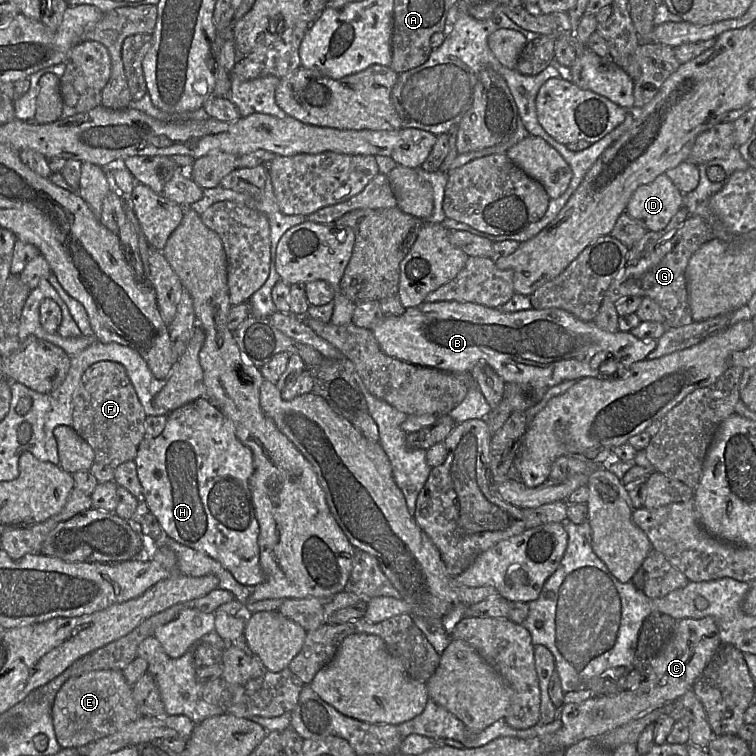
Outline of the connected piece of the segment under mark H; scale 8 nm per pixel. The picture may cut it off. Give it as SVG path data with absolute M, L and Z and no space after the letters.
M199 398L170 412L163 432L155 438L146 436L134 461L143 487L142 499L168 537L211 556L242 585L253 588L264 581L259 564L259 524L249 487L253 456L237 438L232 423L208 398Z

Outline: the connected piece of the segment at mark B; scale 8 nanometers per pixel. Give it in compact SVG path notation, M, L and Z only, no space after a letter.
M454 301L431 303L423 302L418 306L405 309L404 313L399 316L384 317L383 320L371 331L376 338L381 350L385 354L415 366L434 368L442 372L448 372L452 374L461 374L470 372L470 370L477 364L487 364L504 380L505 383L531 383L539 386L546 386L547 388L556 386L568 380L578 380L583 377L593 378L593 371L595 369L594 365L597 363L597 361L594 361L594 357L596 357L600 353L606 353L606 355L611 356L615 363L615 372L613 373L613 375L602 377L601 379L619 379L628 371L633 363L645 360L647 355L652 352L657 345L657 339L639 339L634 337L630 332L609 332L596 326L594 321L582 321L575 317L573 314L559 308L546 308L541 310L531 308L529 310L522 310L510 313L503 312L499 308L488 308L478 304L468 302L460 303Z

